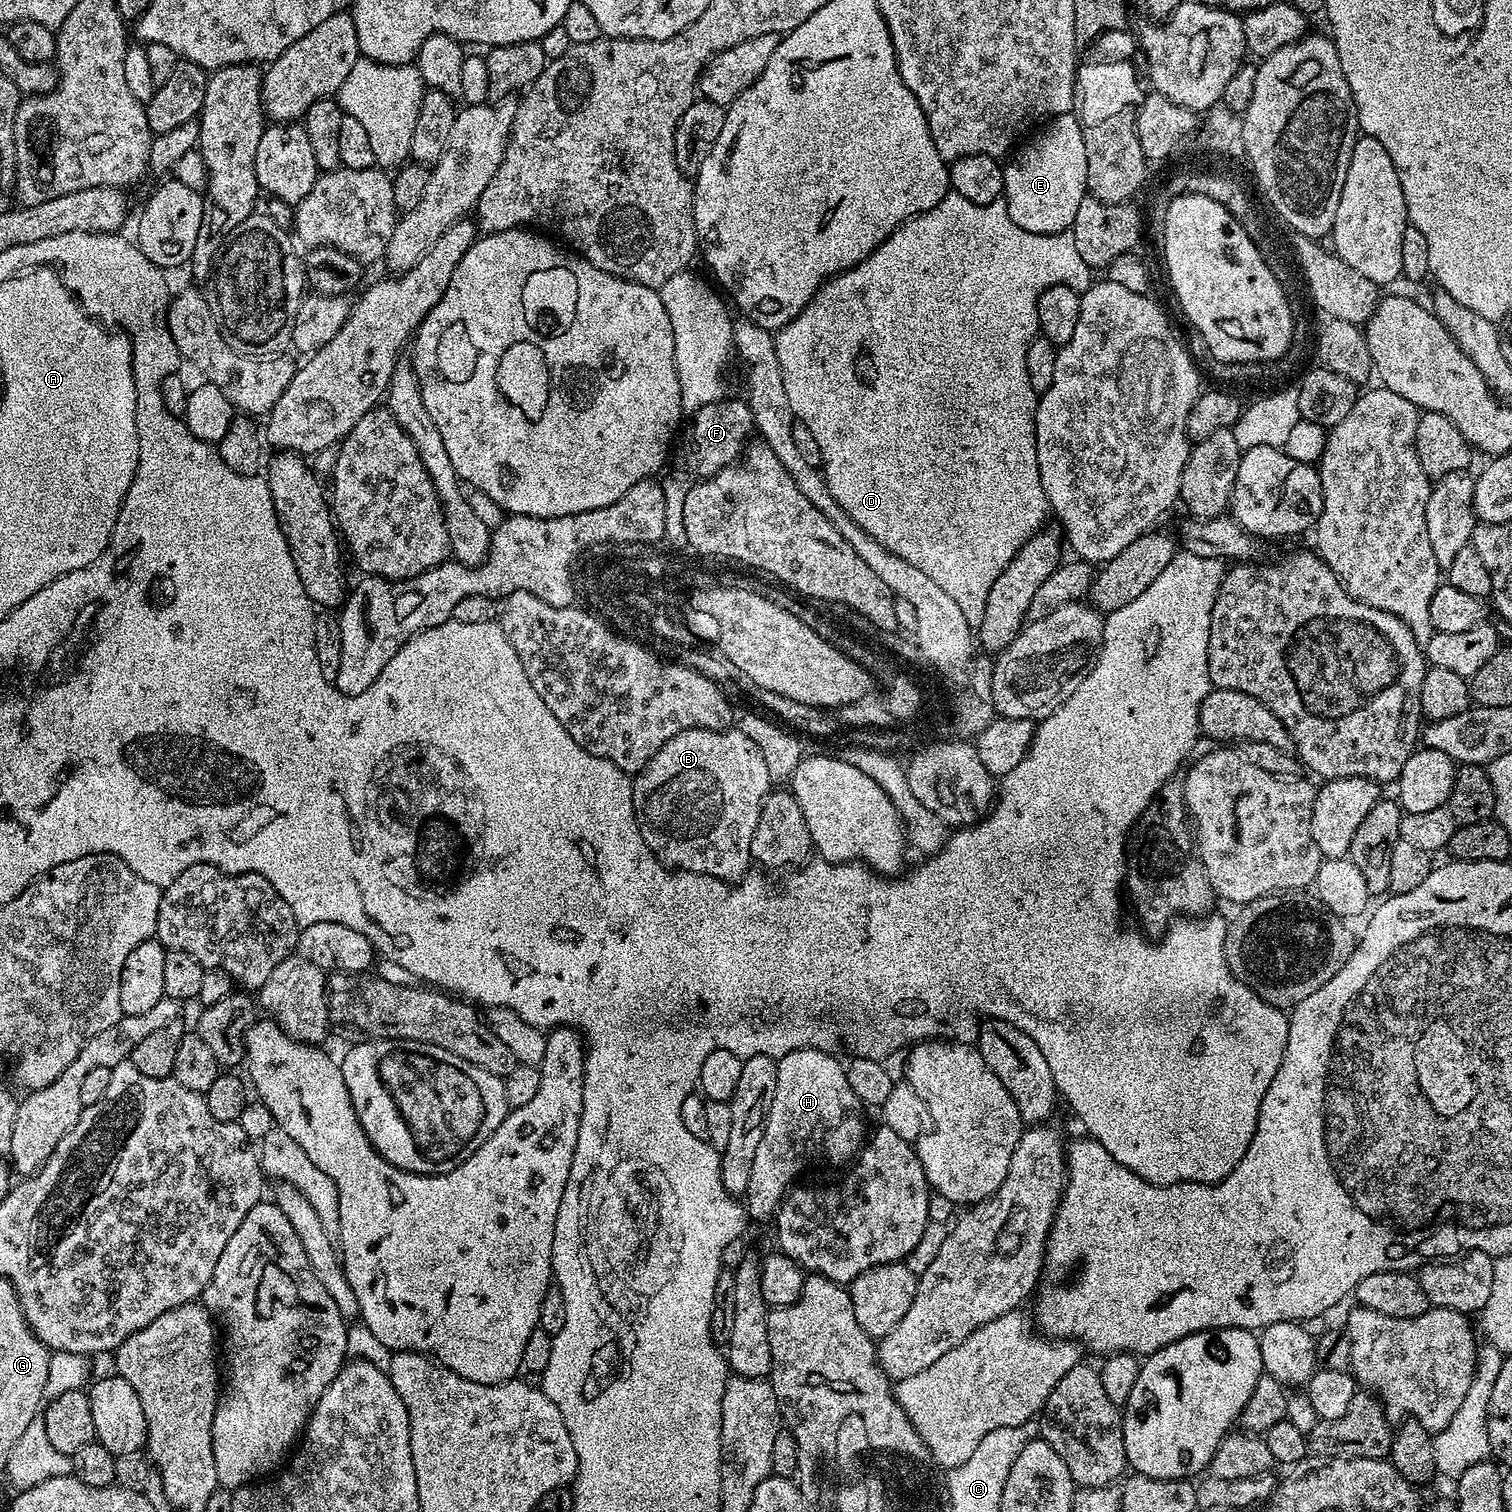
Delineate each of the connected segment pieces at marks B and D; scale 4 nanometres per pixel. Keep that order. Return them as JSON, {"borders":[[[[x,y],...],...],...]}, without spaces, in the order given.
{"borders":[[[[732,726],[719,732],[709,728],[682,730],[678,734],[674,734],[674,738],[670,738],[670,742],[666,742],[666,746],[662,746],[662,750],[658,750],[658,754],[654,754],[654,758],[650,758],[648,765],[632,780],[632,801],[636,811],[636,821],[646,846],[659,858],[665,868],[681,872],[697,872],[725,882],[735,882],[751,869],[748,867],[753,867],[750,842],[754,842],[754,830],[758,830],[758,818],[762,814],[762,806],[772,783],[770,774],[766,770],[766,758],[762,758],[762,750],[758,750],[758,746],[754,746],[754,742],[746,734],[742,734],[739,727]]],[[[950,190],[942,198],[942,202],[938,202],[938,206],[934,206],[928,212],[913,216],[905,224],[895,228],[865,260],[858,262],[850,270],[838,273],[831,280],[825,280],[821,288],[814,294],[814,298],[810,298],[808,305],[785,328],[779,329],[774,336],[778,366],[782,366],[782,378],[786,382],[786,398],[790,398],[790,410],[793,417],[799,423],[810,426],[810,434],[814,434],[814,438],[818,438],[818,446],[824,452],[824,463],[822,465],[824,481],[834,498],[834,502],[838,502],[838,506],[842,506],[842,510],[846,510],[846,514],[850,518],[854,518],[854,522],[858,526],[862,526],[862,530],[866,530],[866,534],[870,534],[870,538],[880,542],[886,550],[906,558],[906,562],[918,566],[918,570],[923,570],[940,589],[946,590],[946,594],[950,594],[950,598],[954,598],[954,602],[958,602],[958,606],[962,608],[962,614],[966,616],[966,622],[973,626],[978,626],[982,622],[982,614],[986,610],[986,598],[990,594],[990,586],[994,586],[998,574],[1002,574],[1002,570],[1006,570],[1006,566],[1012,561],[1014,554],[1018,554],[1020,547],[1035,532],[1039,532],[1045,527],[1044,519],[1049,519],[1050,516],[1048,499],[1042,490],[1042,478],[1038,474],[1038,450],[1036,449],[1036,401],[1038,394],[1034,390],[1034,386],[1030,386],[1030,374],[1026,374],[1026,350],[1030,350],[1030,342],[1036,339],[1040,331],[1038,298],[1042,294],[1042,290],[1046,290],[1055,284],[1087,286],[1093,283],[1093,268],[1084,264],[1082,254],[1077,252],[1078,246],[1074,246],[1071,231],[1059,232],[1058,234],[1030,234],[1030,230],[1022,230],[1022,226],[1014,226],[1014,218],[1010,218],[1008,207],[1004,205],[1003,199],[995,200],[989,204],[975,204],[970,202],[970,198],[962,198],[962,194]]]]}

